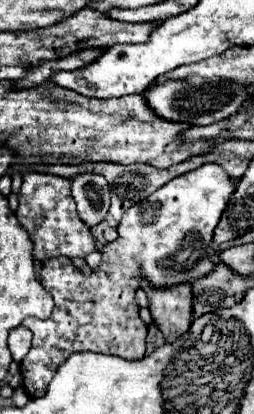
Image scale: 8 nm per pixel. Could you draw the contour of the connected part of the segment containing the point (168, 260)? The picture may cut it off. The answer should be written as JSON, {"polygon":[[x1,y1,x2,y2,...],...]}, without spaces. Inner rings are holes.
{"polygon":[[203,164,189,174,181,174,147,198,151,212,143,204,127,210,117,226,117,240,105,244,101,266,85,278,69,258,43,262,39,280,53,296,55,308,49,320,25,318,21,324,33,332,33,346,21,360,23,388,29,396,41,396,69,354,79,350,115,354,125,360,145,356,145,322,139,316,135,292,147,280,153,288,193,284,215,268,211,250,213,230,235,190,235,184,219,164],[105,264,105,272,99,272]]}

